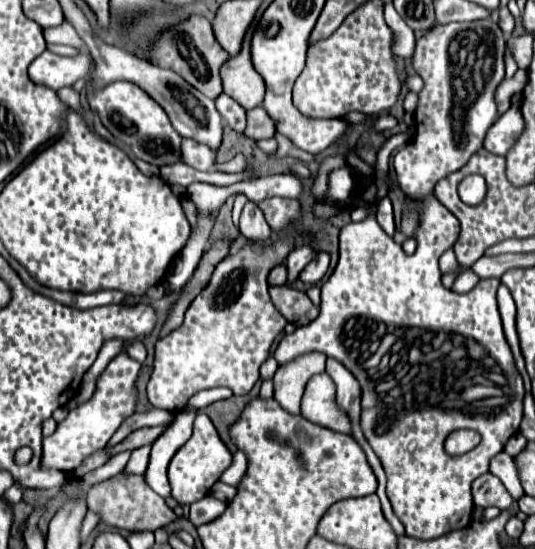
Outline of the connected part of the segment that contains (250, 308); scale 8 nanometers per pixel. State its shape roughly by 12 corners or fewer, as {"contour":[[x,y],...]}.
{"contour":[[248,242],[156,342],[146,386],[176,414],[252,390],[286,318],[266,278],[294,242]]}

